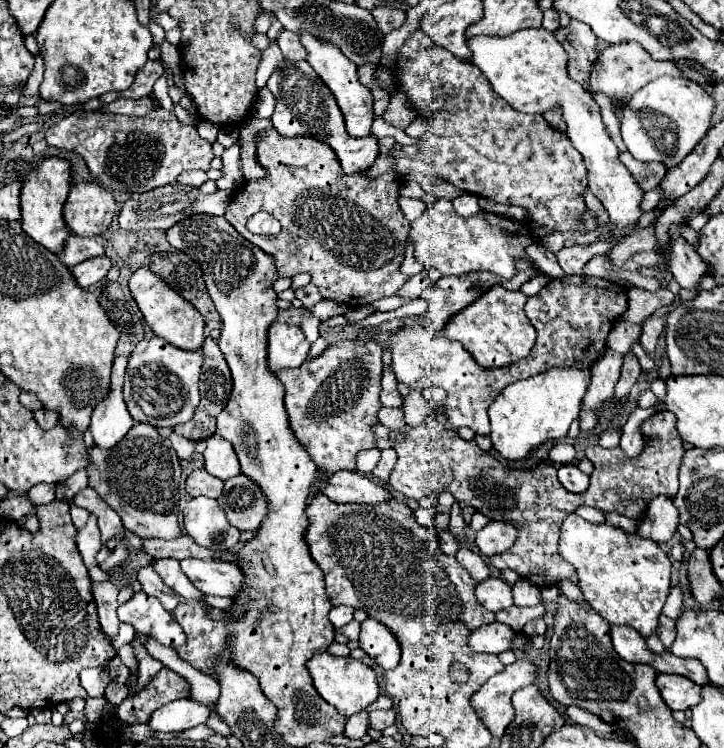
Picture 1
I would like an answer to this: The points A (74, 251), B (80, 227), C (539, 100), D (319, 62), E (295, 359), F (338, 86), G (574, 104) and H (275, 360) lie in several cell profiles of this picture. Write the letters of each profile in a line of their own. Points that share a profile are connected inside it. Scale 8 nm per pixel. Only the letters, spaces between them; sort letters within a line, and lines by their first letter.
A
B
C G
D F
E H

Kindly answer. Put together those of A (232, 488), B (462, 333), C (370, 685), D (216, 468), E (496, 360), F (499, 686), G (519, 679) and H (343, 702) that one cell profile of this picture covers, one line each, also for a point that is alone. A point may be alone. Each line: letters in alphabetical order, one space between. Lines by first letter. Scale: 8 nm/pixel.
A
B E
C H
D
F G

